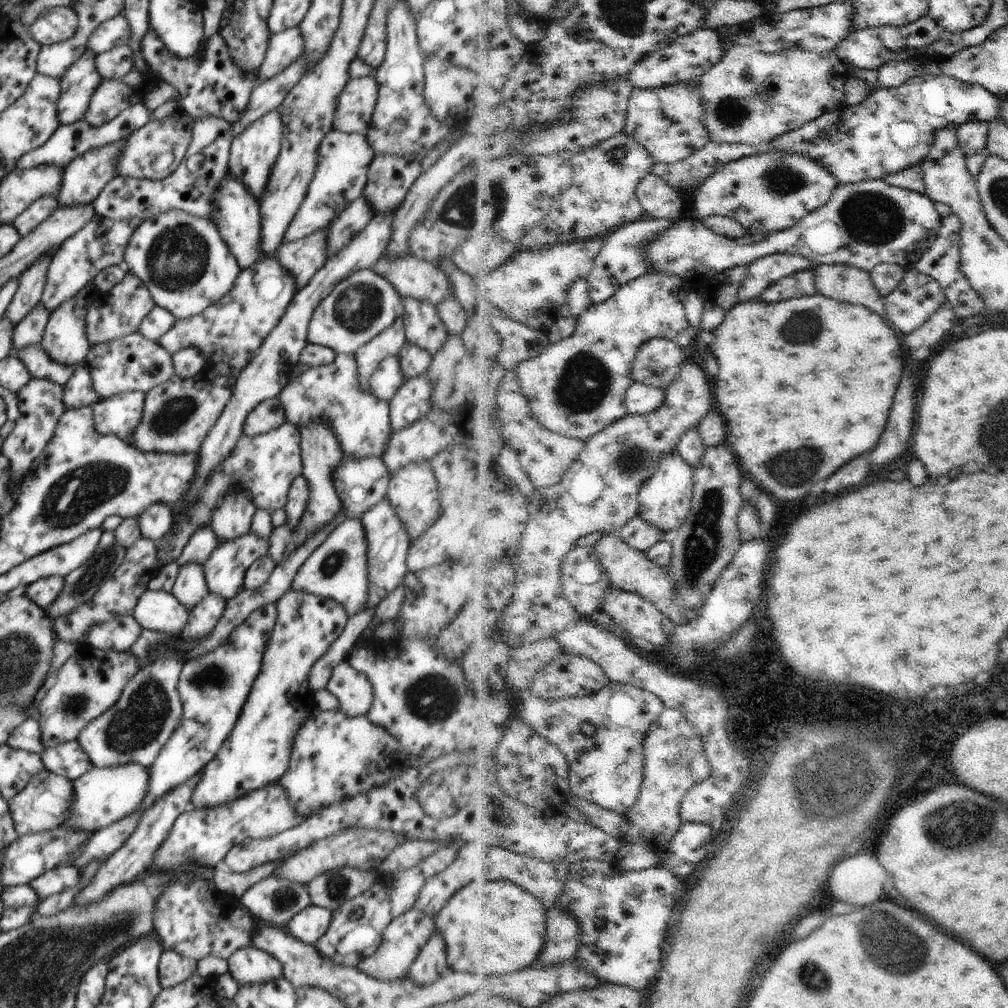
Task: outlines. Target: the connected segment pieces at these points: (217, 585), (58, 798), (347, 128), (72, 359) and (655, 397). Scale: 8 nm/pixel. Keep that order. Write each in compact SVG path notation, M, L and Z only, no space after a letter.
M250 531L240 538L216 545L208 562L203 564L206 584L210 594L229 601L243 588L245 572L262 556L268 555L268 539Z
M48 769L36 774L22 792L18 792L8 803L14 828L19 835L48 832L62 826L68 820L70 804L74 800L72 781Z
M373 75L350 79L338 96L334 126L343 133L366 135L378 98L378 82Z
M93 281L88 282L76 296L62 302L56 310L49 312L48 322L46 323L42 335L42 350L56 360L58 364L64 366L78 366L85 361L85 356L91 349L90 342L86 338L84 326L86 326L86 312L88 310L90 299L97 293L96 286Z
M636 381L630 388L626 406L632 414L650 414L666 404L668 391Z

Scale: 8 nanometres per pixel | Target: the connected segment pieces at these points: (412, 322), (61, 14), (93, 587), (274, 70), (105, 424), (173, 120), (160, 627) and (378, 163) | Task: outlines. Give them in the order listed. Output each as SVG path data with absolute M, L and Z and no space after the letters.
M405 298L402 299L401 312L407 341L426 350L430 356L436 356L449 337L437 307Z
M58 6L42 12L32 24L30 34L40 45L50 46L72 38L78 30L78 16L68 6Z
M104 530L104 534L102 533L100 542L98 542L98 546L96 546L92 558L88 558L80 568L76 568L74 572L70 572L68 576L64 577L64 588L62 588L62 592L58 594L56 602L52 602L52 606L48 606L46 609L46 614L50 616L51 620L54 620L54 623L60 616L66 616L68 612L76 610L78 604L86 604L86 602L90 602L95 592L100 590L100 586L102 586L102 584L114 574L114 571L118 566L122 564L127 548L122 548L122 546L116 542L116 538L114 538L112 532L105 531L110 530Z
M300 27L289 28L285 32L272 35L264 62L257 72L259 82L268 82L270 78L278 76L292 64L293 60L302 55L302 50L304 50L304 36L300 32Z
M122 392L91 406L95 427L104 435L114 435L131 444L132 434L144 412L145 393Z
M184 110L174 113L170 118L152 118L142 128L129 134L128 140L124 142L124 150L118 156L116 162L117 176L128 176L128 178L148 178L148 180L161 180L170 176L187 153L190 144L194 119Z
M146 590L138 599L132 616L143 628L179 636L190 618L191 610L184 608L170 592Z
M375 154L362 196L370 202L374 216L395 214L402 206L410 187L420 176L422 166L418 158Z

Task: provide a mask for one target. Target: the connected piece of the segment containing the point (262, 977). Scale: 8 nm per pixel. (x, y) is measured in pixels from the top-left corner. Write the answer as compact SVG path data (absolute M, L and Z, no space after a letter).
M256 946L236 950L227 961L228 974L239 986L266 984L283 975L280 961Z

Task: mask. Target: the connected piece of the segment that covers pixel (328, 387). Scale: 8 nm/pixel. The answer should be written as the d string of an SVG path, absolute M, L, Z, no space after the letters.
M337 354L328 366L310 367L298 378L287 382L277 395L285 412L285 421L298 430L310 422L324 422L336 434L340 448L346 456L354 458L382 458L391 437L389 403L382 401L372 392L360 388L356 372L355 354Z

